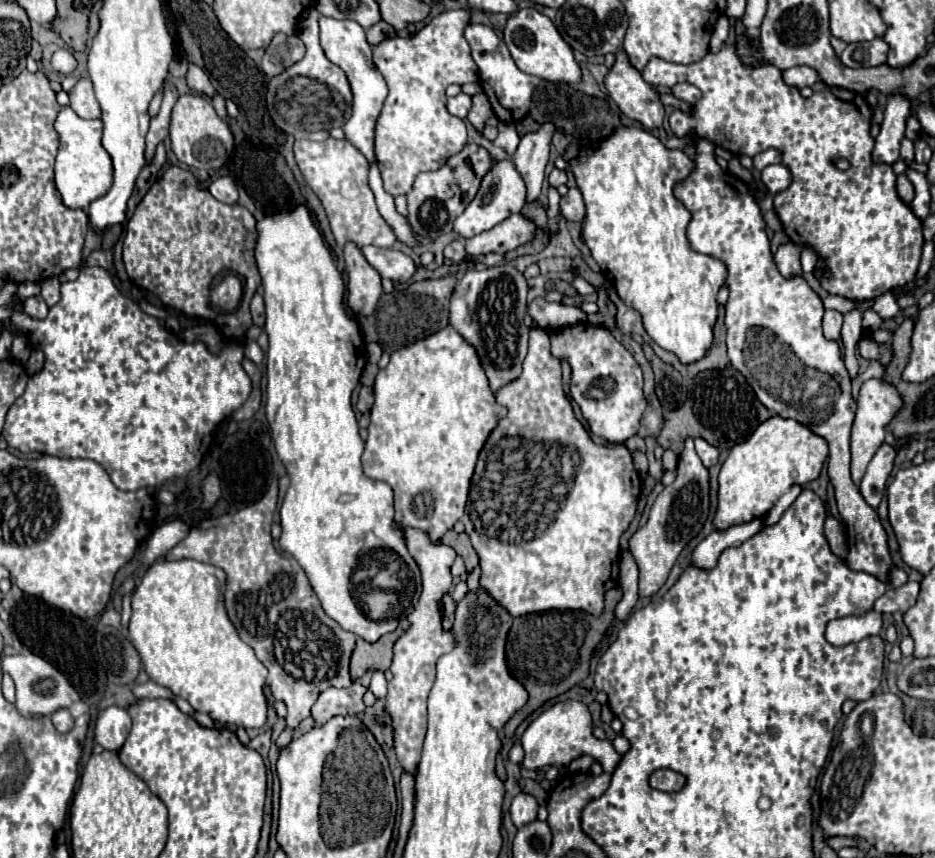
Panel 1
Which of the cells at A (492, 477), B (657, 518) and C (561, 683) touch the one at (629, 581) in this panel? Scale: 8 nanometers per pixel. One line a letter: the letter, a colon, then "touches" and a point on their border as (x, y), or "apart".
A: touches (618, 564)
B: touches (638, 573)
C: touches (618, 601)

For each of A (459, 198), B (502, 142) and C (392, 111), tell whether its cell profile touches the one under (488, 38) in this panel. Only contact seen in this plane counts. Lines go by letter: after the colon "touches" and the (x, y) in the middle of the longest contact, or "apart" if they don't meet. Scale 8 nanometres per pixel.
A: apart
B: touches (507, 123)
C: touches (470, 51)

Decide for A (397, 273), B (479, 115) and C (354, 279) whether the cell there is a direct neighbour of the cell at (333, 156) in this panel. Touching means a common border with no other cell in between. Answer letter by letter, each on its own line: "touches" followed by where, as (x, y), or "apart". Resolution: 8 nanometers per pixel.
A: touches (377, 246)
B: apart
C: touches (354, 242)

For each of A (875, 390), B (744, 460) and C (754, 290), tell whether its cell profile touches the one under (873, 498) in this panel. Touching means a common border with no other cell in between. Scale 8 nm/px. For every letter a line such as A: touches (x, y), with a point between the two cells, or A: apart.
A: touches (869, 462)
B: apart
C: touches (864, 499)

